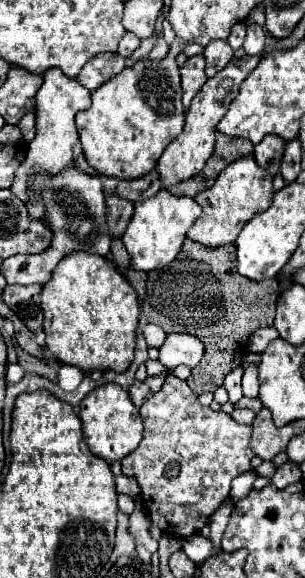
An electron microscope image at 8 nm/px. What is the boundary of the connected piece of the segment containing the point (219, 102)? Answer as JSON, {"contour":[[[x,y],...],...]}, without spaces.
{"contour":[[[262,52],[256,56],[242,56],[242,58],[238,58],[238,62],[232,60],[224,70],[220,70],[214,78],[210,78],[202,86],[202,90],[194,96],[194,100],[186,112],[186,124],[184,124],[182,134],[166,146],[166,152],[156,166],[156,172],[160,176],[160,188],[170,188],[172,184],[190,180],[192,176],[196,176],[204,168],[206,160],[214,152],[214,144],[216,144],[214,136],[216,136],[218,122],[228,112],[230,102],[238,96],[240,84],[250,76],[250,72],[260,64],[260,60],[262,60]]]}

